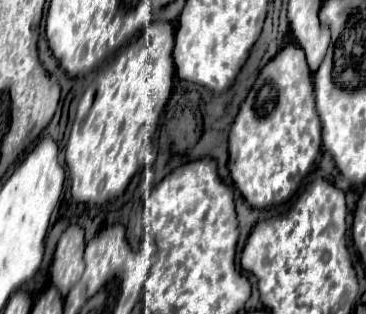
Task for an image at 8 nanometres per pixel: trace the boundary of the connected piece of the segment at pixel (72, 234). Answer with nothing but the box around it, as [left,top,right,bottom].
[50,225,84,297]

